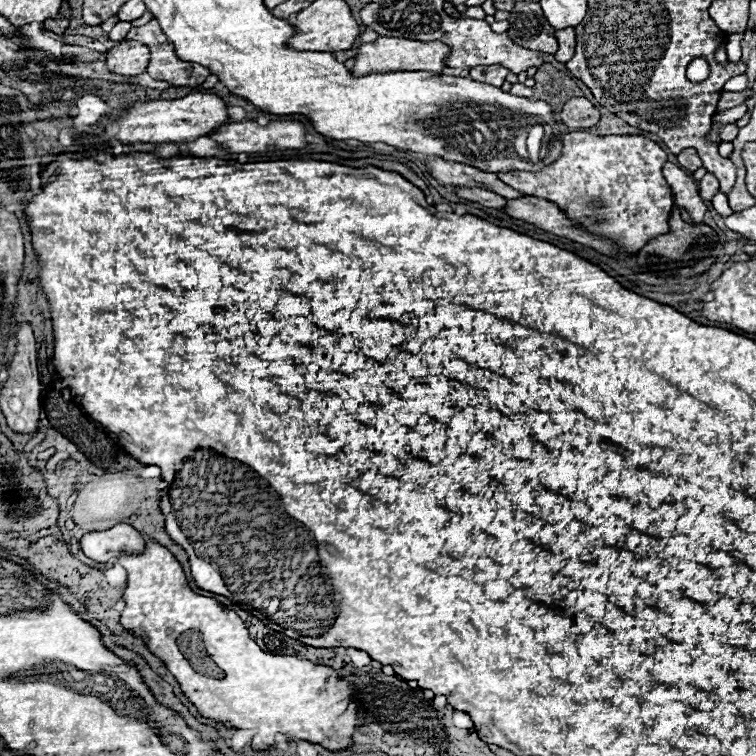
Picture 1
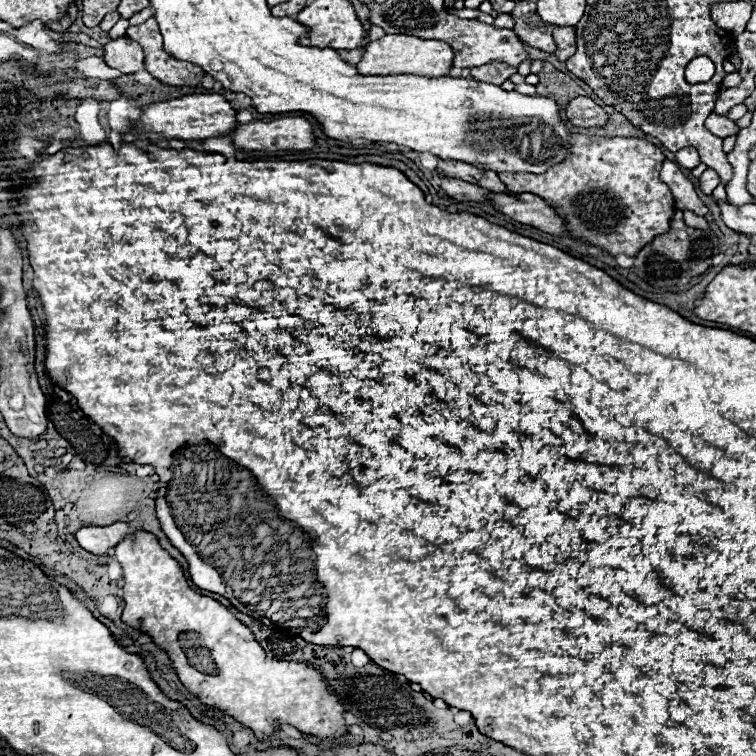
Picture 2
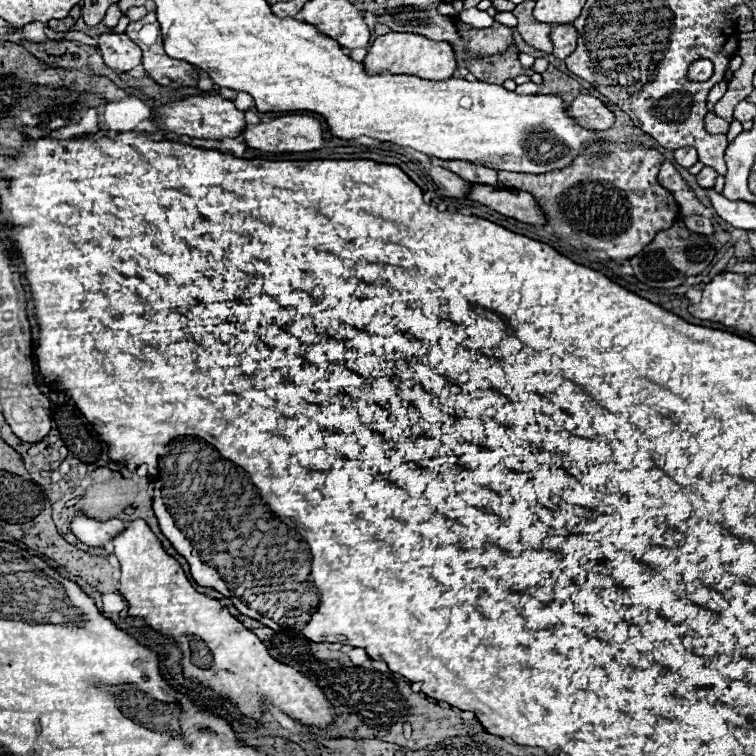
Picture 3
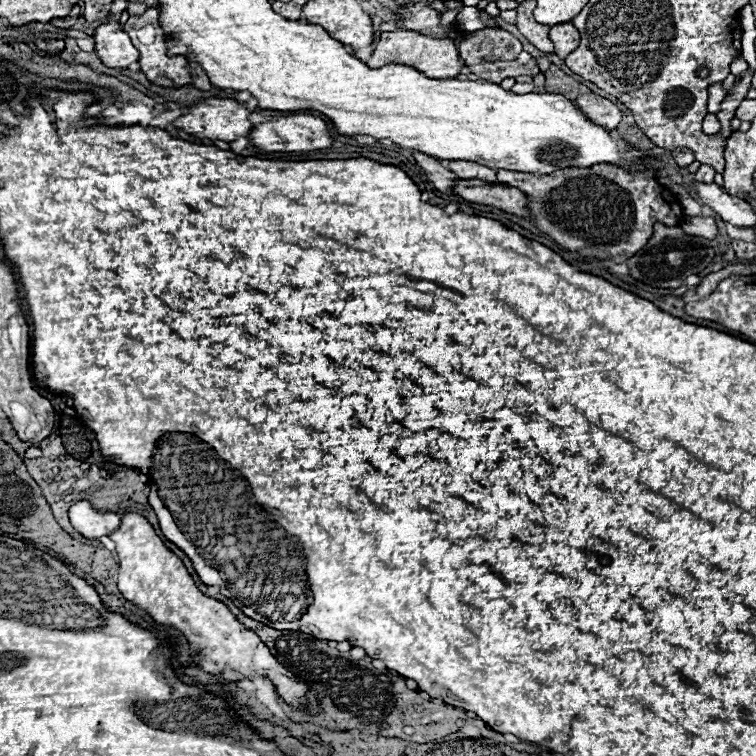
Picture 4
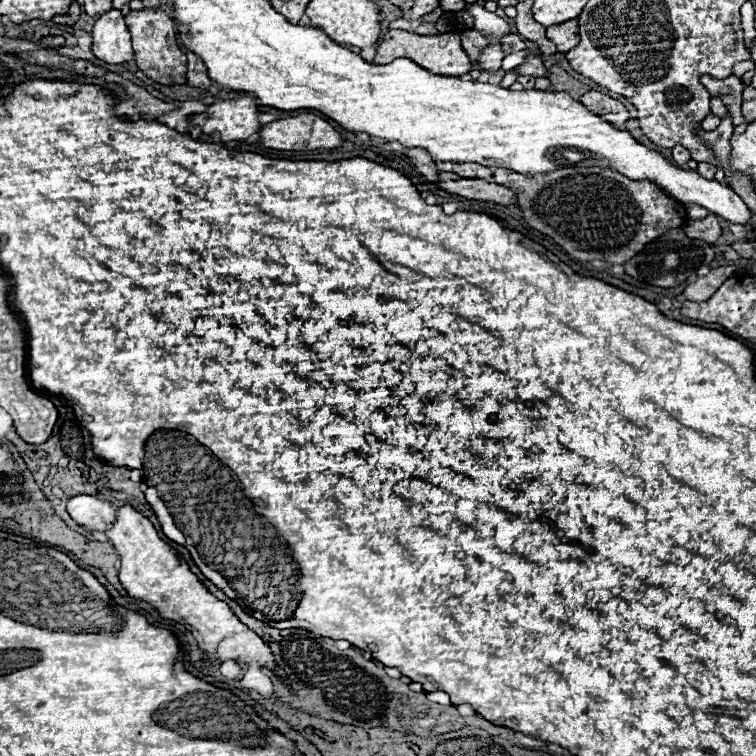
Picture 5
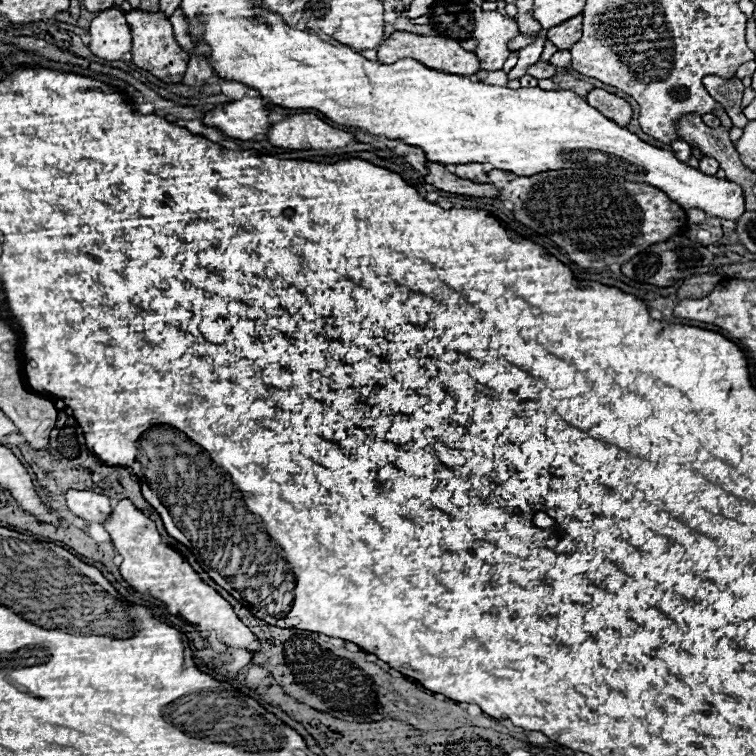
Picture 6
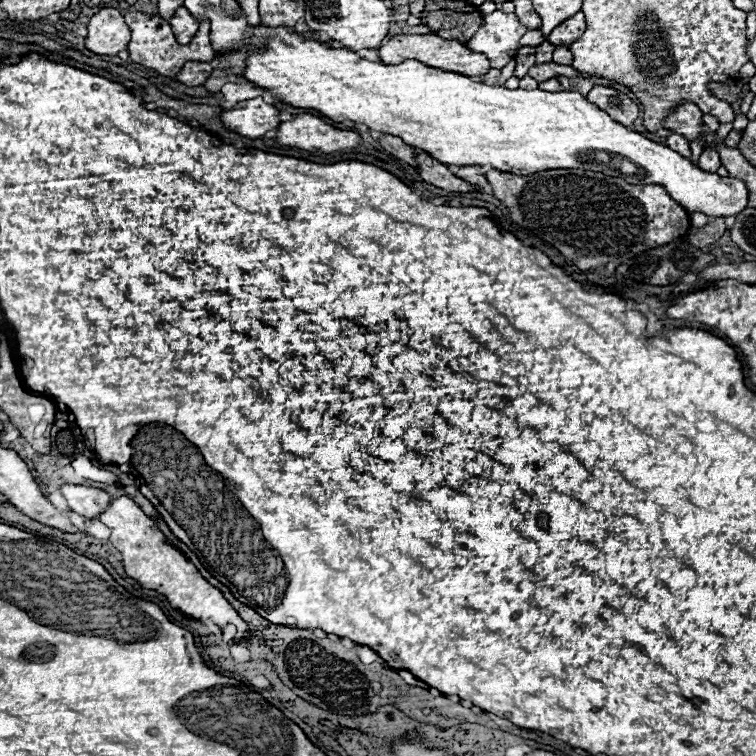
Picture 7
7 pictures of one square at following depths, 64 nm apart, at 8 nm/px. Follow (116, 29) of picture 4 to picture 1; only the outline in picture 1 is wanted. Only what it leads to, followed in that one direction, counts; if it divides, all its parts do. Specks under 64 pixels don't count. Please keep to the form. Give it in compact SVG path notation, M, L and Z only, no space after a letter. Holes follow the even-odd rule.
M120 42L114 48L108 50L106 54L106 64L112 72L124 74L124 76L138 76L142 72L146 72L148 60L150 60L150 52L144 44L140 42Z

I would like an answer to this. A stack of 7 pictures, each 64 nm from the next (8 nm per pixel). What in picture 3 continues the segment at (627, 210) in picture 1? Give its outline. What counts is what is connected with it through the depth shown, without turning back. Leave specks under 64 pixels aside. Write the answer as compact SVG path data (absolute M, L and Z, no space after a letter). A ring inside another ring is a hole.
M608 144L610 158L590 162L578 156L570 166L548 174L498 172L504 188L530 192L544 210L546 226L558 238L578 240L584 248L608 252L612 260L636 256L662 228L670 228L680 214L674 196L656 180L664 156L638 144Z

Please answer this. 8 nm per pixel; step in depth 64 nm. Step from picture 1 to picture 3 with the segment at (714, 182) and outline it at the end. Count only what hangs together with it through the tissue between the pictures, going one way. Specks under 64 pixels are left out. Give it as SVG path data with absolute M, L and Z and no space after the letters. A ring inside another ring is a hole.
M704 166L696 178L698 178L698 184L700 184L702 188L710 188L710 186L714 186L716 176L718 176L718 172L716 172L714 168L706 168L706 166Z

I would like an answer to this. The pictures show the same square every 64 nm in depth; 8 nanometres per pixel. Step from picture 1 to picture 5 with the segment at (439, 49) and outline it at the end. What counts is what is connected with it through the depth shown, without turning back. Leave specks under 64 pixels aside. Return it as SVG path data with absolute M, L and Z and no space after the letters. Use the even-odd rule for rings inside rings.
M390 30L380 40L376 58L372 62L374 64L390 64L396 58L410 58L418 66L430 70L432 74L442 74L442 76L464 76L464 74L468 74L472 70L470 56L460 46L460 36L458 34L450 34L450 32L448 34L440 34L440 36L418 36L414 32Z

